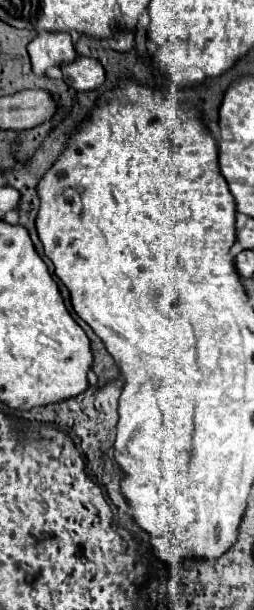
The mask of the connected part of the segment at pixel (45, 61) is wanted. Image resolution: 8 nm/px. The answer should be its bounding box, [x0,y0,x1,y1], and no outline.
[29,32,77,74]

